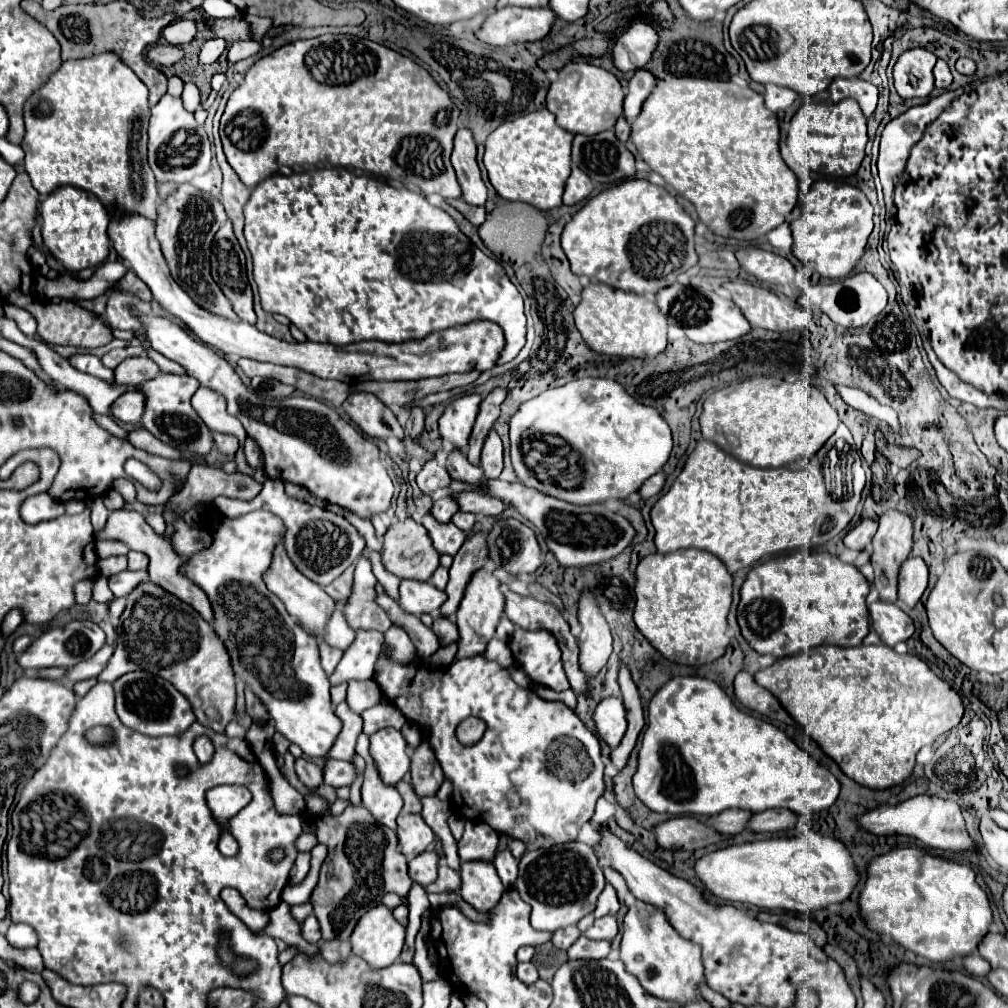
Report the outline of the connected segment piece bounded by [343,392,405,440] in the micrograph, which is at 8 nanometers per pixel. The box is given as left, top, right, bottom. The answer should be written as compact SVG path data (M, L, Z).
M355 392L343 402L349 418L369 436L373 438L389 438L395 436L403 440L403 426L397 422L395 414L383 406L379 398L369 392Z

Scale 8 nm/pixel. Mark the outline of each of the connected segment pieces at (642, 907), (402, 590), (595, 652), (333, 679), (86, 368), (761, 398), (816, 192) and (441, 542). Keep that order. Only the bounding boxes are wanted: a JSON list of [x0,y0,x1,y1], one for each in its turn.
[[621,900,703,1004],[399,580,447,616],[579,592,613,678],[329,630,383,684],[69,354,113,384],[699,376,839,468],[791,180,873,278],[423,514,467,556]]

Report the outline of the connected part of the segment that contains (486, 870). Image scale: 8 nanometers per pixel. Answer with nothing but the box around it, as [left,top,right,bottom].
[459,862,505,912]

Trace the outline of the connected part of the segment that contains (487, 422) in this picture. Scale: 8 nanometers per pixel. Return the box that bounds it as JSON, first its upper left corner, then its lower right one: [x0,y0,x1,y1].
[467,388,507,464]

